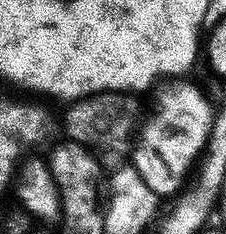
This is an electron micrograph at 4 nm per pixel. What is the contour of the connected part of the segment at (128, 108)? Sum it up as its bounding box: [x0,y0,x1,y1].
[63,92,141,170]

